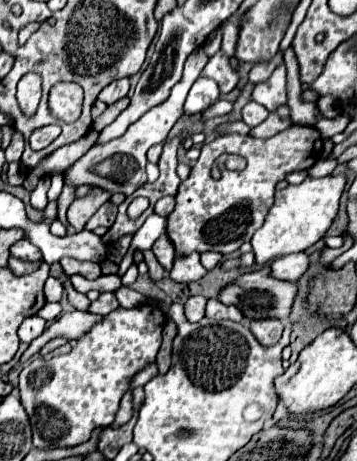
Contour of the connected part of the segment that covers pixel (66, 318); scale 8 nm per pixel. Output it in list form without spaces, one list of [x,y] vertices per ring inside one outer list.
[[[72,311],[72,313],[60,315],[56,321],[52,321],[52,325],[42,335],[38,335],[30,343],[30,347],[22,353],[22,357],[16,363],[16,367],[20,367],[24,361],[28,361],[32,355],[36,355],[42,349],[42,345],[48,343],[50,339],[54,339],[54,337],[66,337],[70,341],[76,341],[84,333],[88,333],[96,323],[100,323],[102,319],[104,317],[94,317],[94,313],[88,313],[88,311]]]

